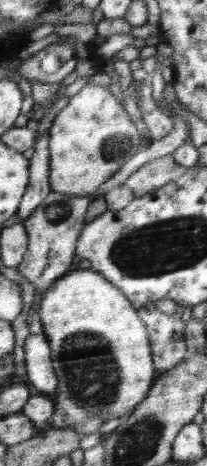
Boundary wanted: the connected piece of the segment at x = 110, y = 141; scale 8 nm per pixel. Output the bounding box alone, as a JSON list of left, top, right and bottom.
[49,84,142,196]

